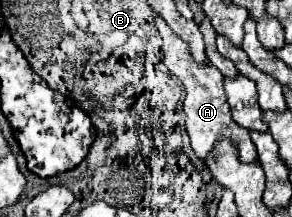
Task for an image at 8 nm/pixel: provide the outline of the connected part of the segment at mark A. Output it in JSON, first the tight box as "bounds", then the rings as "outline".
{"bounds":[156,17,258,163],"outline":[[[156,17],[156,27],[158,27],[158,31],[160,31],[162,39],[164,39],[164,55],[166,55],[166,57],[164,57],[164,63],[166,63],[166,67],[168,67],[168,69],[184,83],[184,87],[186,87],[186,99],[184,99],[186,131],[188,131],[188,135],[190,135],[190,143],[192,143],[194,153],[196,153],[200,159],[204,159],[206,153],[212,151],[216,139],[218,139],[220,135],[224,135],[224,137],[228,137],[234,145],[238,145],[238,149],[240,149],[240,159],[242,159],[242,161],[248,161],[248,163],[256,161],[258,155],[256,155],[256,147],[254,147],[254,143],[252,143],[252,139],[250,139],[250,131],[244,129],[244,127],[240,127],[240,125],[236,125],[236,123],[232,121],[232,115],[230,115],[230,109],[228,109],[228,101],[226,101],[226,93],[224,93],[224,85],[222,85],[224,77],[218,73],[218,69],[216,69],[214,65],[208,65],[208,61],[202,63],[202,65],[196,63],[194,57],[190,57],[190,53],[188,53],[188,43],[182,41],[182,39],[166,25],[166,21],[164,21],[162,17]]]}

